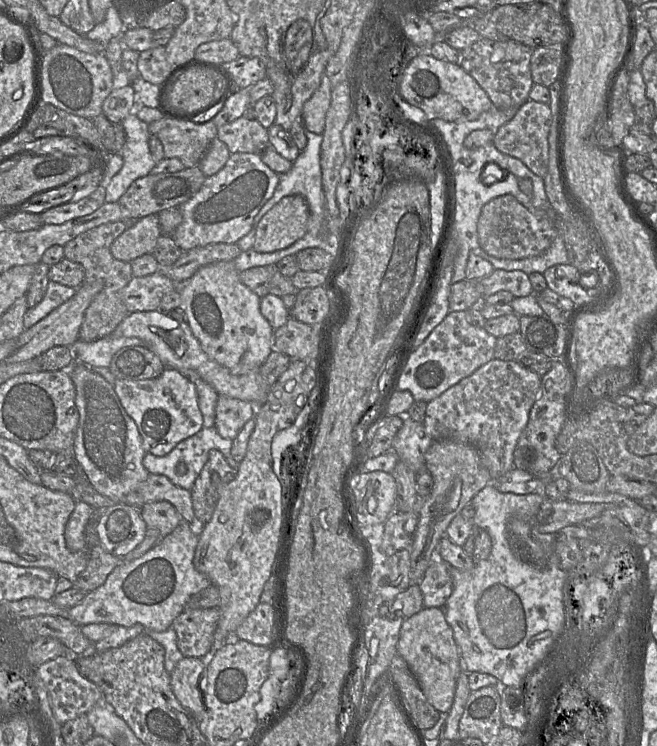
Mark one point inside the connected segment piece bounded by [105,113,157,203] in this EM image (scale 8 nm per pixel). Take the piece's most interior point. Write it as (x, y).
(138, 161)

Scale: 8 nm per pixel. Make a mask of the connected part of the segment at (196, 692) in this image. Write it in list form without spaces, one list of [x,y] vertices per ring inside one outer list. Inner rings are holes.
[[[184,657],[170,673],[172,691],[179,703],[199,722],[205,717],[204,696],[200,690],[200,679],[207,675],[205,660]]]

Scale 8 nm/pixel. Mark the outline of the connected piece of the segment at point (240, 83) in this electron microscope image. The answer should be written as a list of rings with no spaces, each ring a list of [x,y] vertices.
[[[239,56],[219,65],[219,68],[232,79],[235,91],[249,87],[266,77],[264,64],[255,57]]]

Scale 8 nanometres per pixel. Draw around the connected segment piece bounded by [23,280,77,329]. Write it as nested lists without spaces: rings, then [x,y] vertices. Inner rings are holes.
[[[49,280],[48,288],[42,301],[35,307],[28,309],[24,315],[24,329],[32,327],[54,309],[68,301],[76,294],[76,291],[77,288],[65,286]]]

